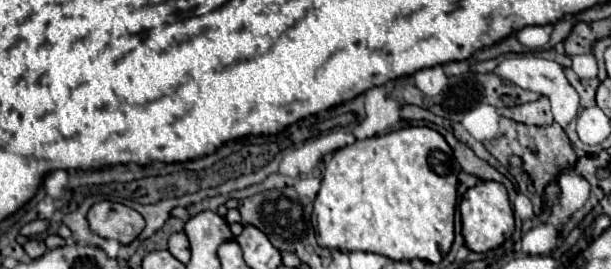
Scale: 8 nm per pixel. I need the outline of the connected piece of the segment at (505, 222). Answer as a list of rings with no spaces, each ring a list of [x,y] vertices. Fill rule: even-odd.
[[[477,181],[475,187],[465,191],[461,205],[459,205],[459,211],[461,211],[461,221],[463,221],[465,245],[471,251],[483,253],[483,251],[495,249],[501,243],[505,243],[515,231],[513,209],[511,209],[511,203],[509,203],[507,189],[497,181]]]

